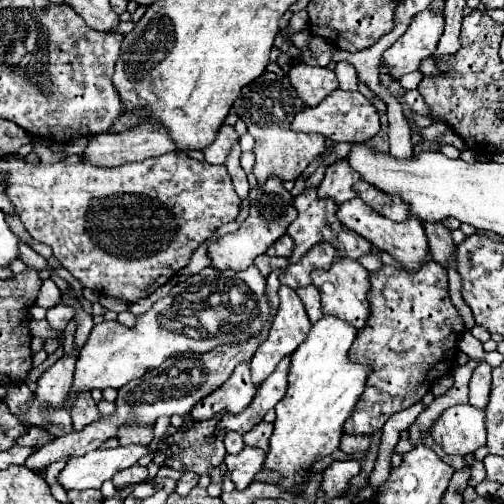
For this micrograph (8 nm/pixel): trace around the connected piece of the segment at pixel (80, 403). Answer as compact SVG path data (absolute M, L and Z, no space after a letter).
M91 393L75 395L71 399L71 419L75 429L83 429L87 423L93 423L99 417L99 411L95 407L95 401L91 399Z

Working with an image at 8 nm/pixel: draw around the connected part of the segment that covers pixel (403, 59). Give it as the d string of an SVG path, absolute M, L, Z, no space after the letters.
M423 9L411 17L409 29L383 53L389 75L399 79L401 75L415 71L423 59L435 53L439 35L443 35L443 13Z

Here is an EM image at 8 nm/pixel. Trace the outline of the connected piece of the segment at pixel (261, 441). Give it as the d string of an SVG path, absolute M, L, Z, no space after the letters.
M261 421L261 423L257 423L251 431L247 431L247 433L243 435L243 441L245 441L247 445L259 447L259 449L263 449L263 451L267 453L267 451L269 451L269 437L271 437L271 433L273 433L273 423Z

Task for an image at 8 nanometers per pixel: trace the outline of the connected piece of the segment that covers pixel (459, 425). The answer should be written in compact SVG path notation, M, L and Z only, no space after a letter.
M459 403L441 413L431 437L451 455L469 455L487 443L485 409Z

